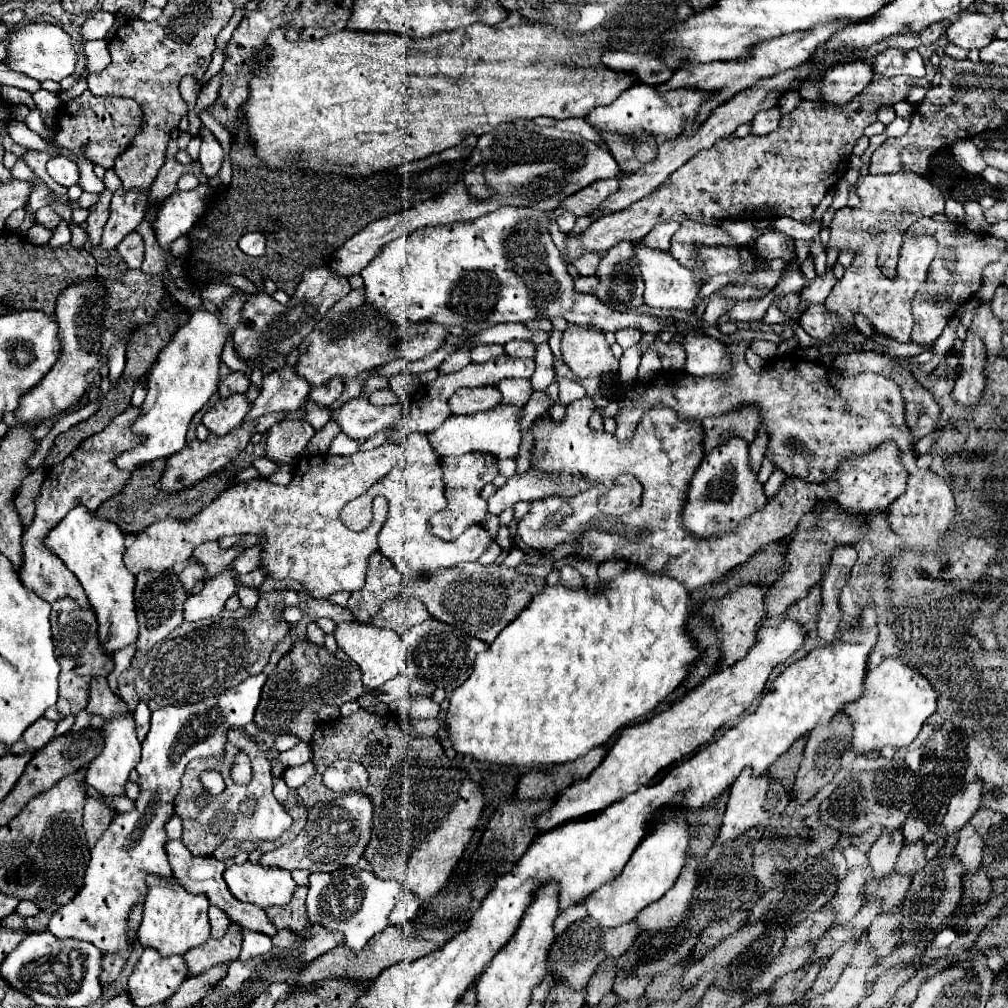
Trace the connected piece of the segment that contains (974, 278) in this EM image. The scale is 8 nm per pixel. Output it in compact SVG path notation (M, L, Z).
M918 219L914 225L908 227L908 235L934 235L938 239L936 259L928 269L926 285L922 285L914 297L912 313L914 313L914 329L912 341L914 343L934 343L956 309L970 301L976 291L982 287L982 269L998 261L1000 253L1004 251L1004 241L988 235L988 233L974 233L968 231L962 223L940 223L934 219Z

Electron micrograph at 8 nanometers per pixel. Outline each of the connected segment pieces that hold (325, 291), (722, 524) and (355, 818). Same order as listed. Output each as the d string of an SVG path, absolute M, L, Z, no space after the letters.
M318 267L310 269L306 277L302 277L294 297L286 305L280 305L266 293L248 295L244 293L242 317L238 327L234 329L234 347L242 359L248 357L272 357L274 353L290 353L312 329L314 325L326 315L326 311L340 301L340 297L348 295L350 283L346 277L334 273L332 267Z
M730 437L726 443L714 447L704 455L694 479L690 481L688 501L682 513L684 527L698 537L712 537L726 529L734 529L742 519L766 505L766 495L756 471L750 467L748 441L742 437Z
M354 791L352 795L338 797L330 803L318 803L308 813L308 823L304 825L302 833L268 853L262 855L262 865L282 867L282 869L304 869L304 871L324 871L332 873L346 865L358 865L362 859L366 845L370 843L372 835L372 817L374 817L374 801L370 795Z

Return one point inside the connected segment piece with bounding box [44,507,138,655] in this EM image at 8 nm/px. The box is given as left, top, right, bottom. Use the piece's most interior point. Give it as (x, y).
(92, 549)

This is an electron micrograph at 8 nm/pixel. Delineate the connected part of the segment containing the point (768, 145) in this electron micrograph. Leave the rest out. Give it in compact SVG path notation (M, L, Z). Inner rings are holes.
M906 75L892 77L892 79L878 79L878 81L872 81L860 95L856 95L856 97L854 97L850 103L846 103L846 105L830 105L830 103L822 103L822 101L806 101L806 99L804 99L794 111L782 115L782 121L780 121L778 129L772 131L772 133L768 133L768 135L748 135L748 137L744 137L744 139L734 137L734 135L724 137L724 139L720 139L712 149L706 149L706 151L700 151L698 155L694 155L686 165L682 165L680 169L676 169L676 171L668 177L668 183L666 183L666 185L658 187L658 189L656 189L654 193L650 193L648 197L636 201L634 205L630 205L630 209L622 209L622 211L618 211L618 213L612 213L612 215L606 215L606 217L598 219L598 221L596 221L594 225L590 225L580 237L568 237L568 261L572 263L584 249L588 249L588 251L608 251L608 249L612 249L614 245L618 245L618 243L622 243L622 241L638 243L638 241L642 241L642 239L652 231L652 227L654 227L656 223L660 223L660 221L678 221L678 223L682 223L684 219L694 219L694 221L700 221L700 223L706 223L706 225L708 225L708 223L714 223L714 221L744 219L744 217L750 217L750 219L792 217L792 219L796 219L796 221L810 223L810 221L812 221L812 215L814 215L814 209L818 207L818 203L820 203L820 201L824 199L824 195L842 179L842 173L848 171L848 161L850 161L850 155L852 155L852 147L854 147L854 143L862 137L862 131L864 131L868 125L876 123L876 111L878 111L882 105L892 105L892 103L896 103L896 101L906 101L906 97L908 97L908 93L910 93L912 89L914 89L912 79L906 77Z

